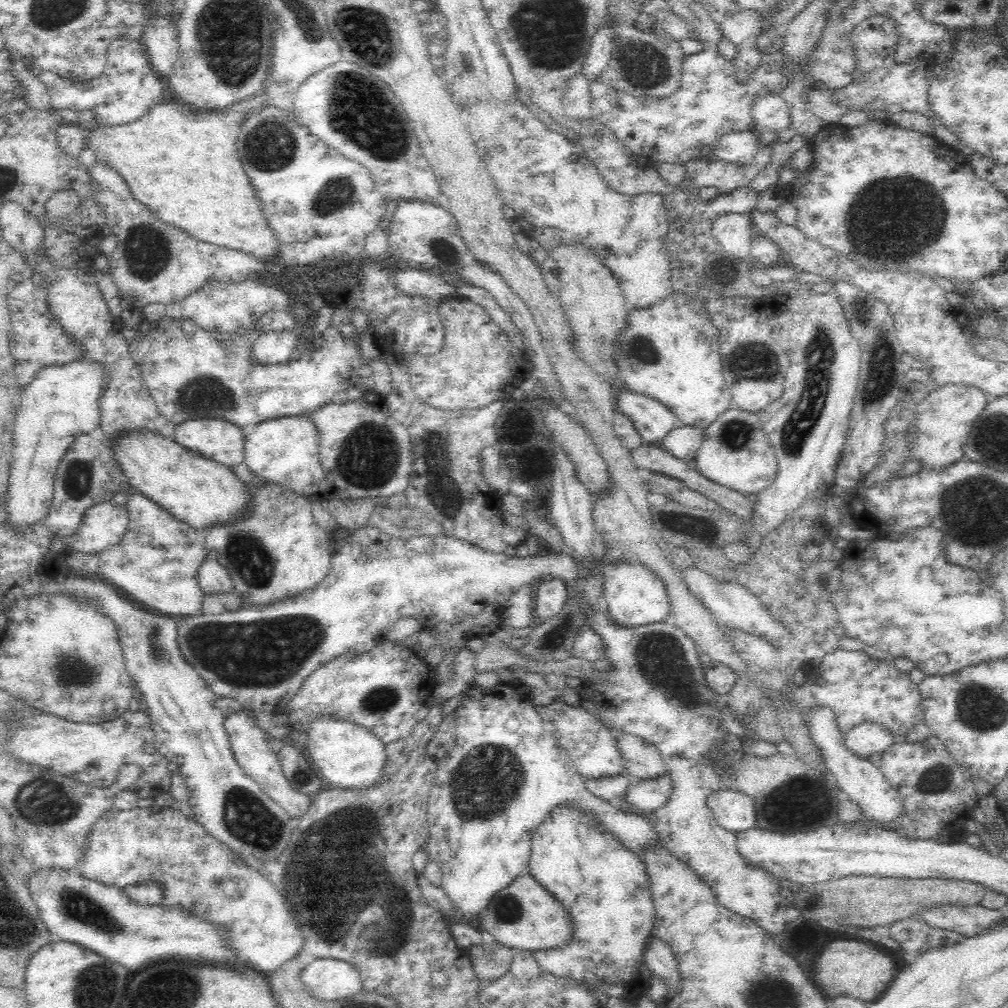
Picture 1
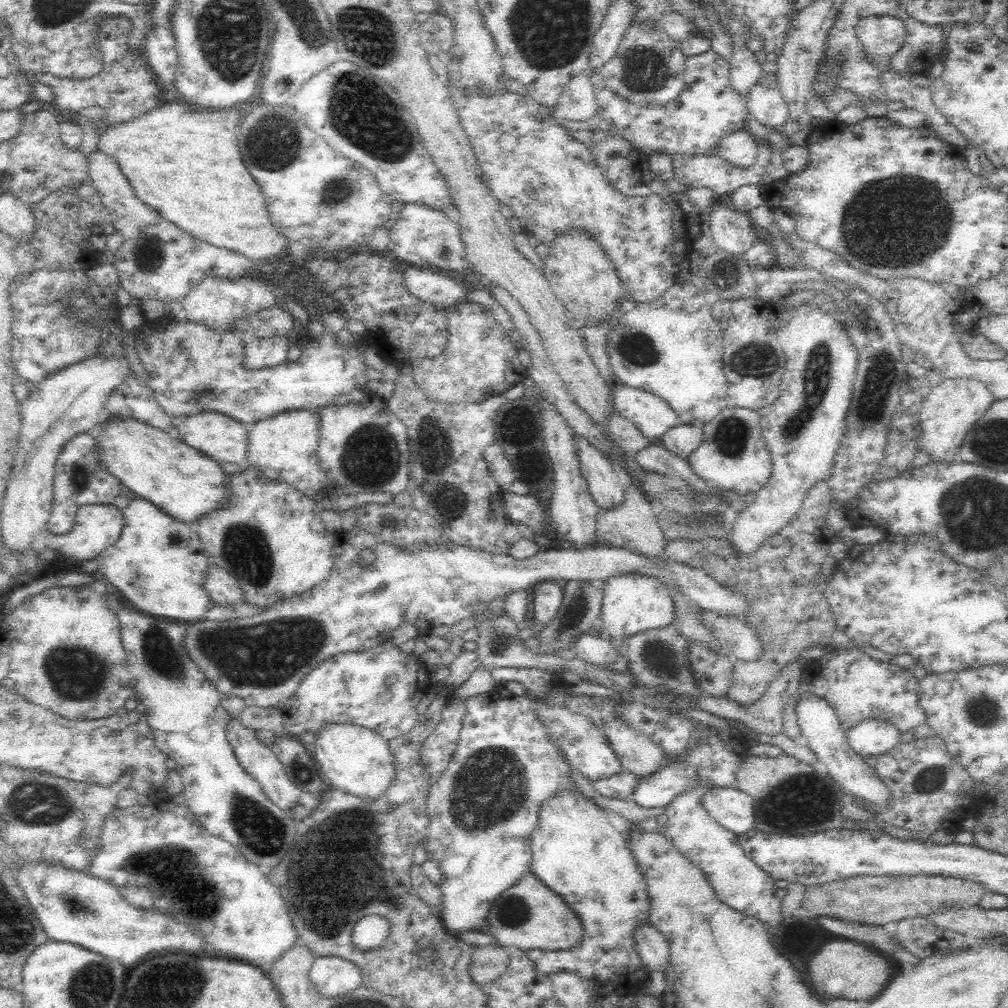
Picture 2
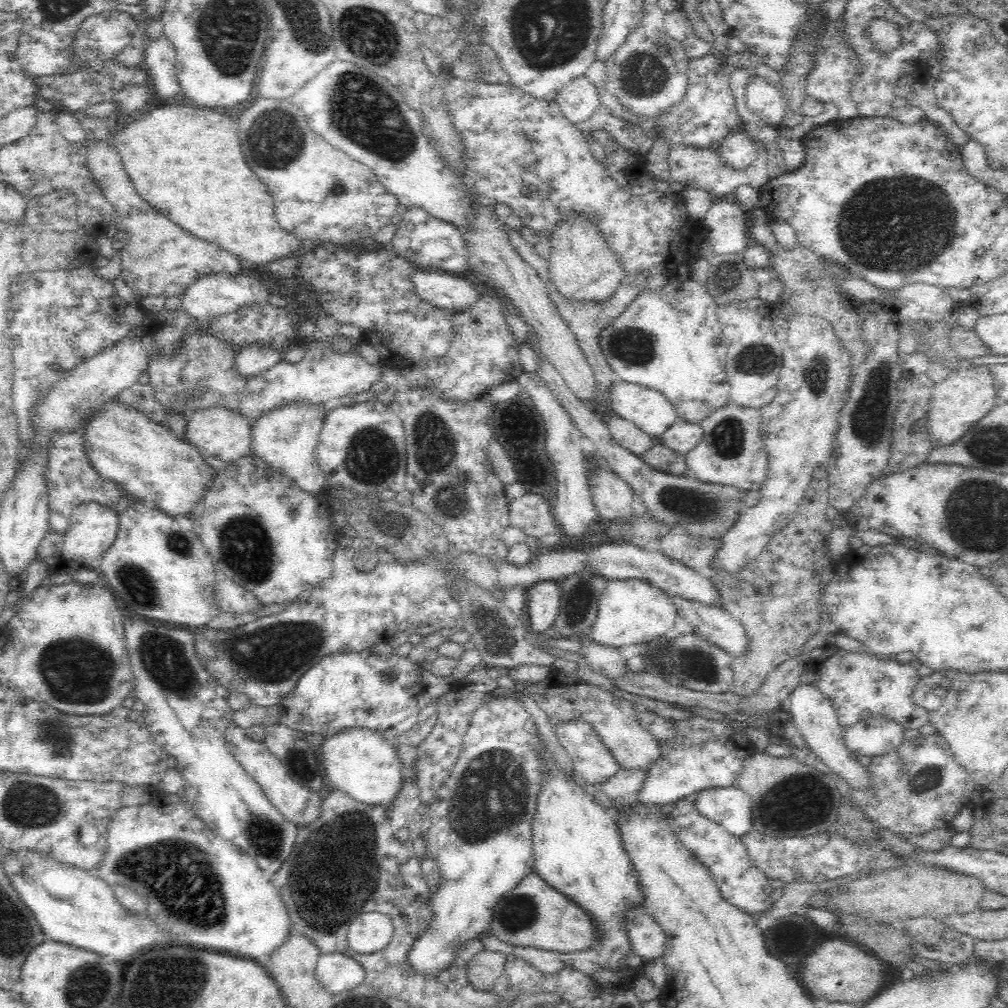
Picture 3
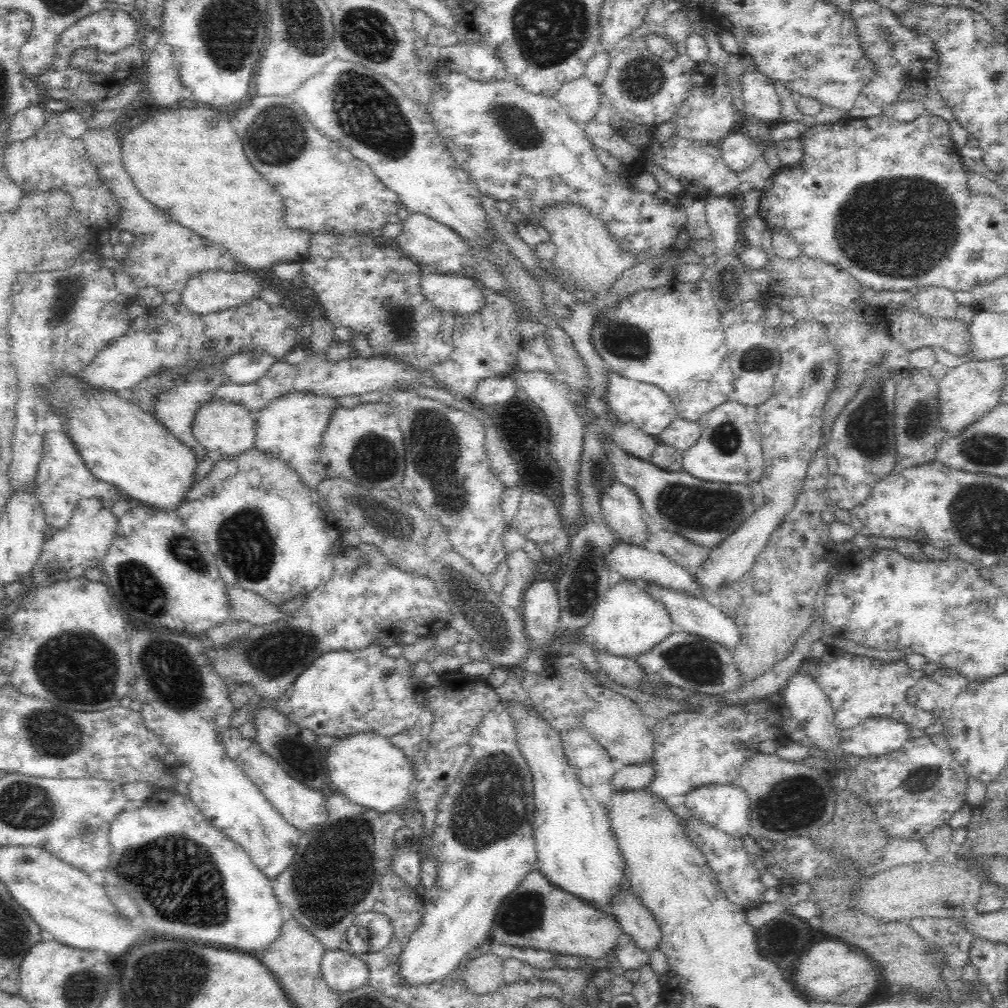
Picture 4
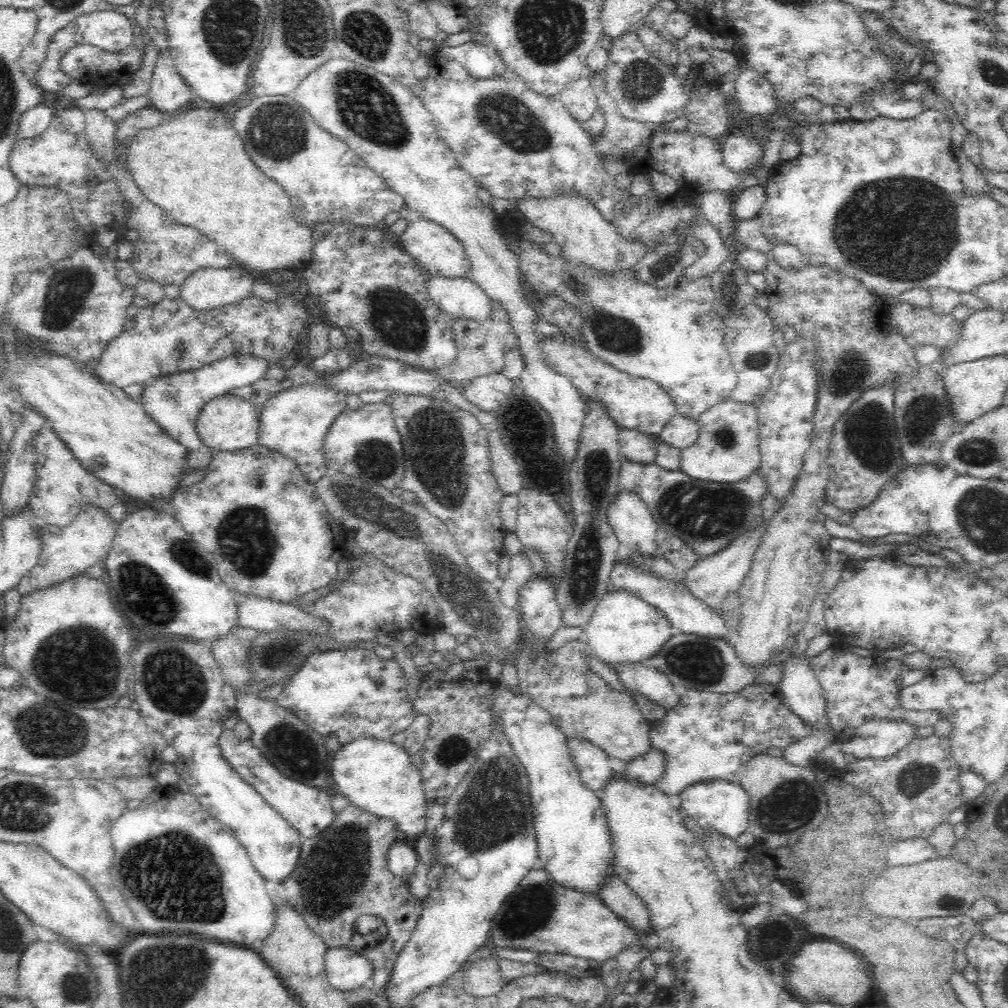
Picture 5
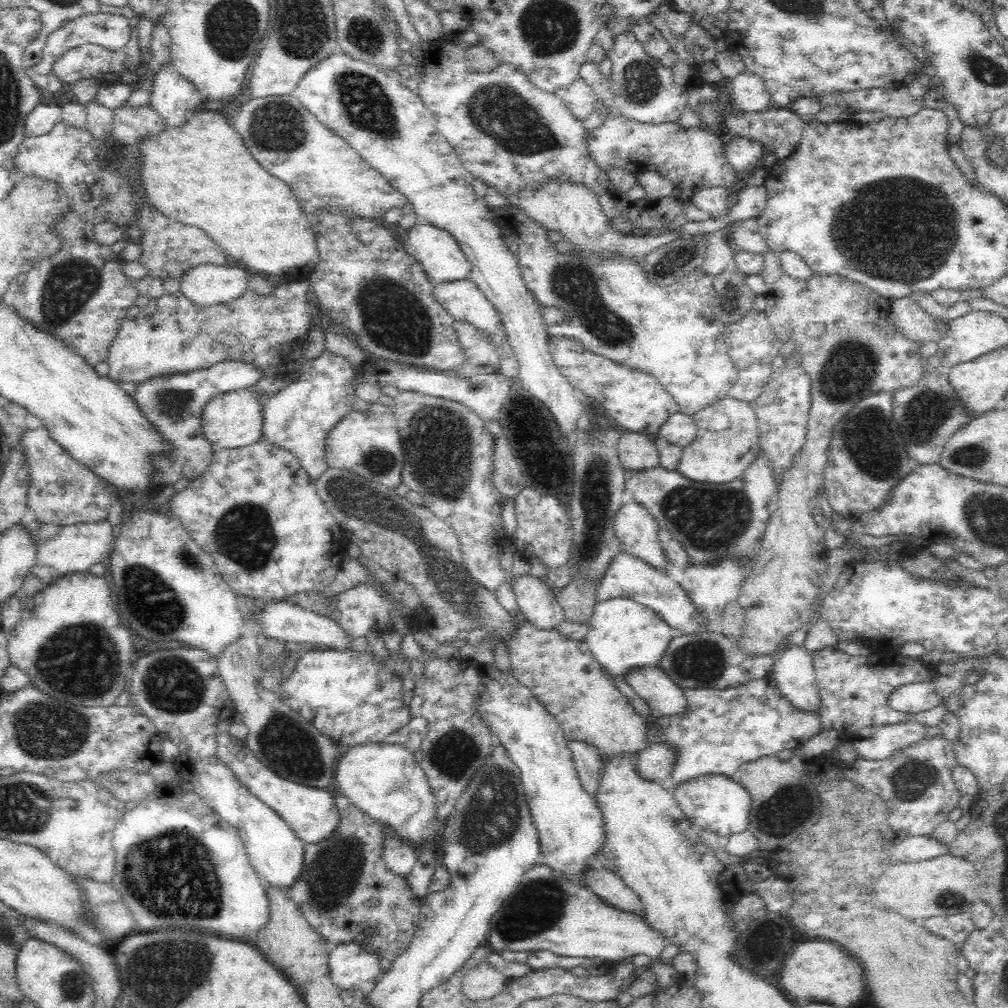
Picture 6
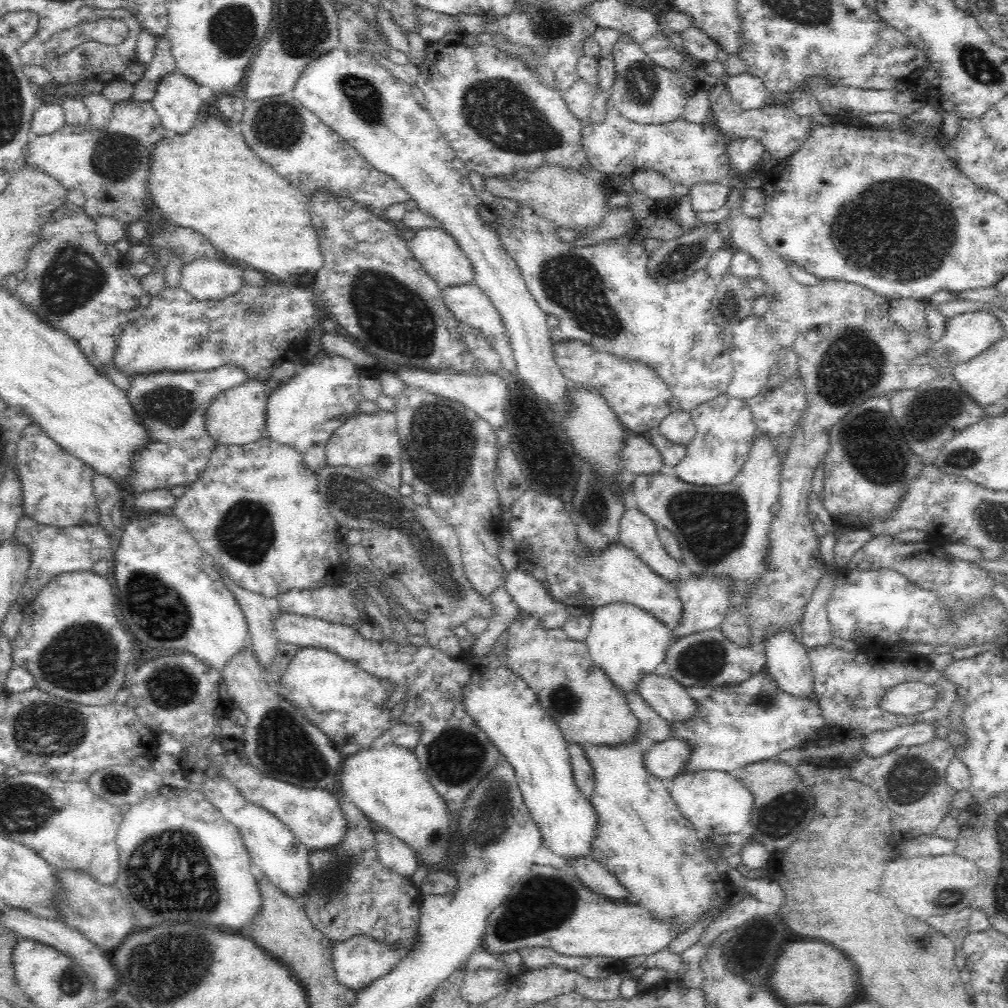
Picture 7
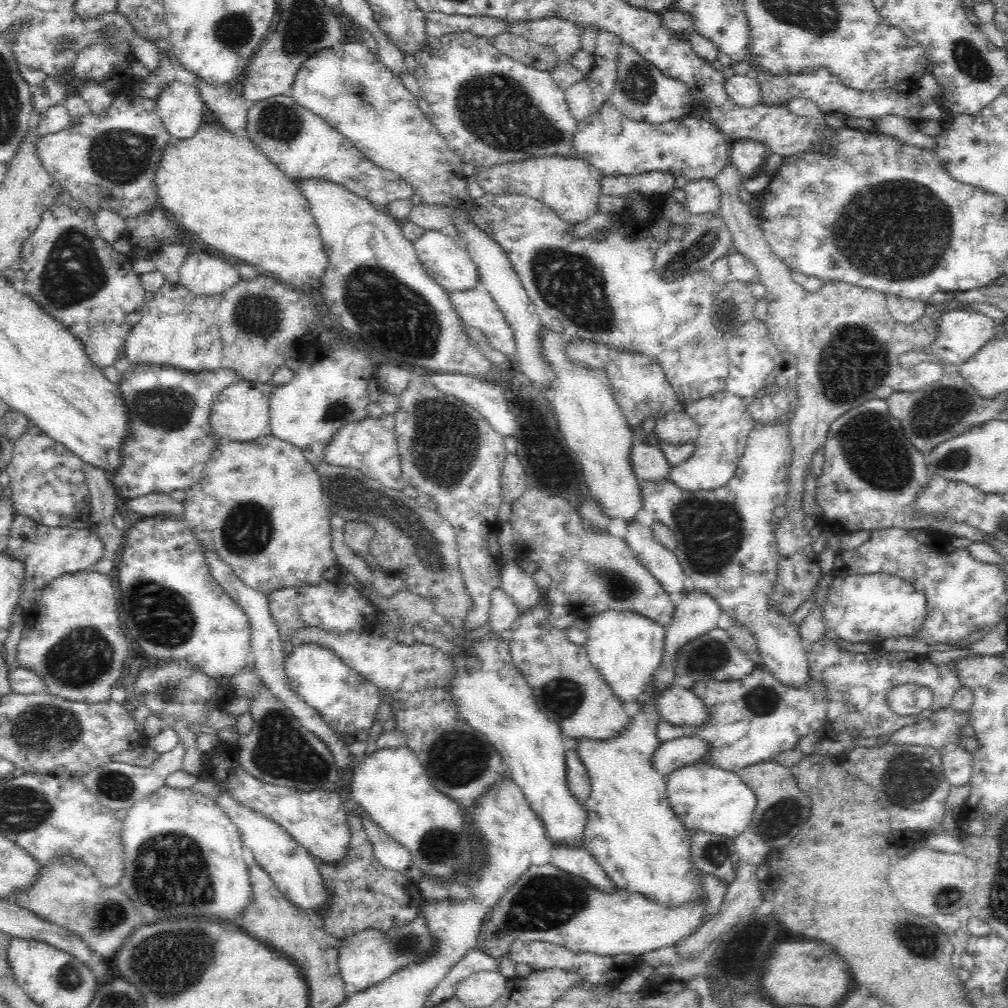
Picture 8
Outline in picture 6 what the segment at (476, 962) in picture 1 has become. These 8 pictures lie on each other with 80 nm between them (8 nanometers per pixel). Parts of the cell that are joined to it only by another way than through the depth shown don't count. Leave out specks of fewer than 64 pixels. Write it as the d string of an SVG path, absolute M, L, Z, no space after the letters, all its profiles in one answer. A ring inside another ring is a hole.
M482 960L463 975L462 992L470 1000L492 998L505 989L508 981L492 963Z

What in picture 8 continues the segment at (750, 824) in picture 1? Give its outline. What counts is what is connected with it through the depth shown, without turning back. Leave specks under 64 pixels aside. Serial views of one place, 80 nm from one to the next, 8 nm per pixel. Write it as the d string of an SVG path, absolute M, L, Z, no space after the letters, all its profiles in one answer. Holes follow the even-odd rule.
M698 762L675 770L666 779L670 806L691 832L737 837L749 830L756 797L736 772Z

